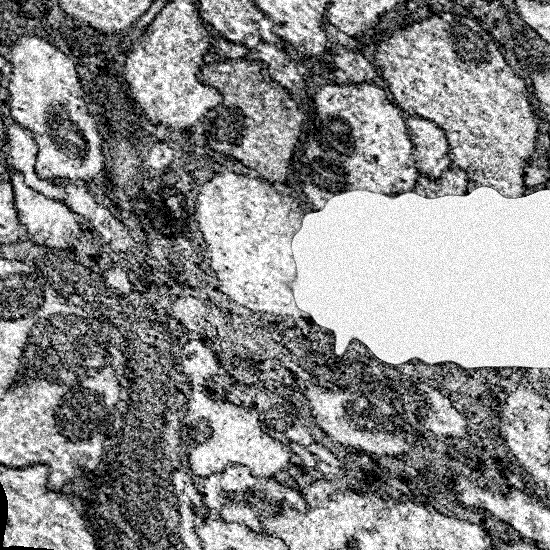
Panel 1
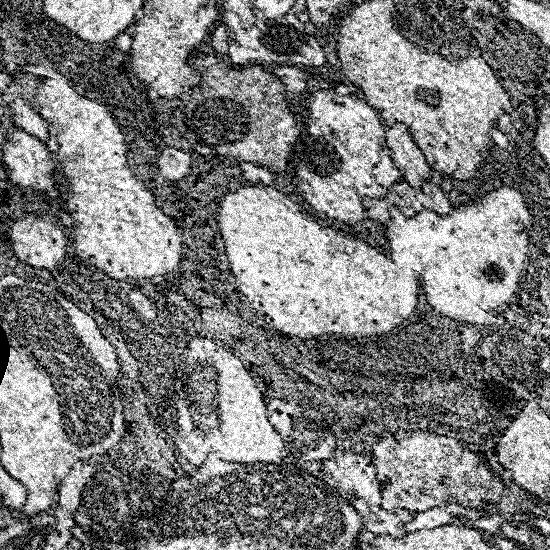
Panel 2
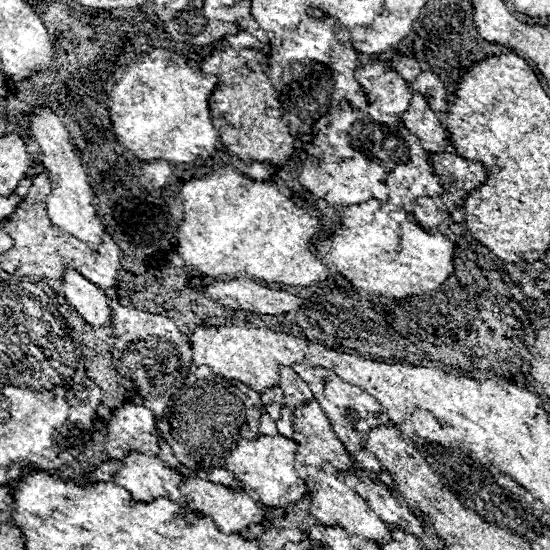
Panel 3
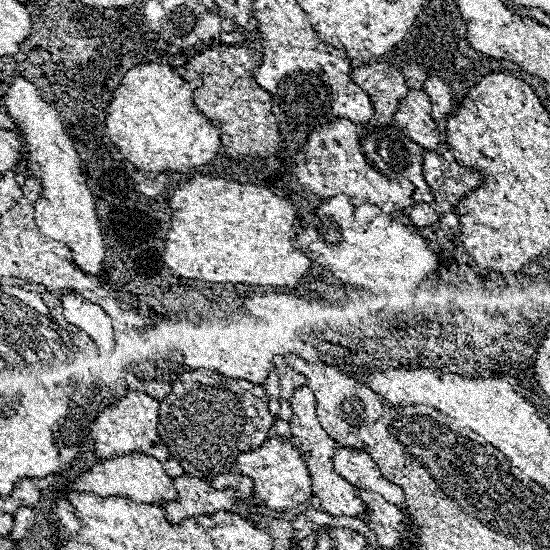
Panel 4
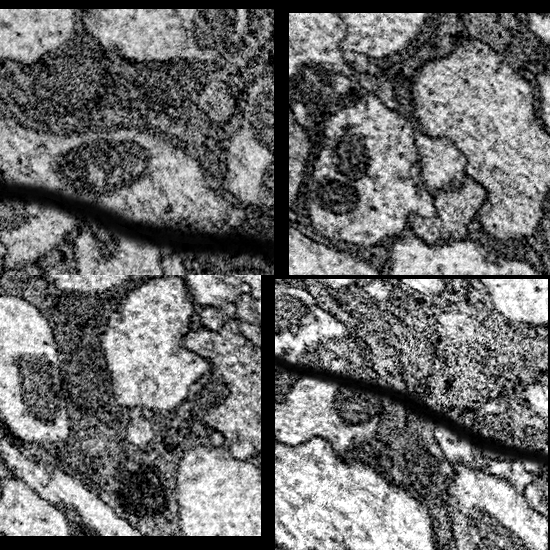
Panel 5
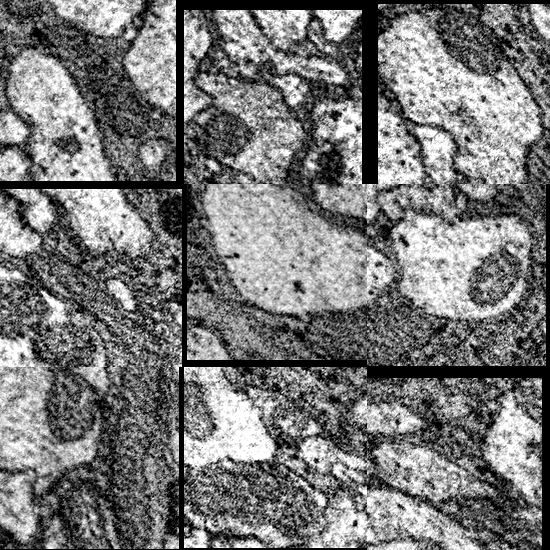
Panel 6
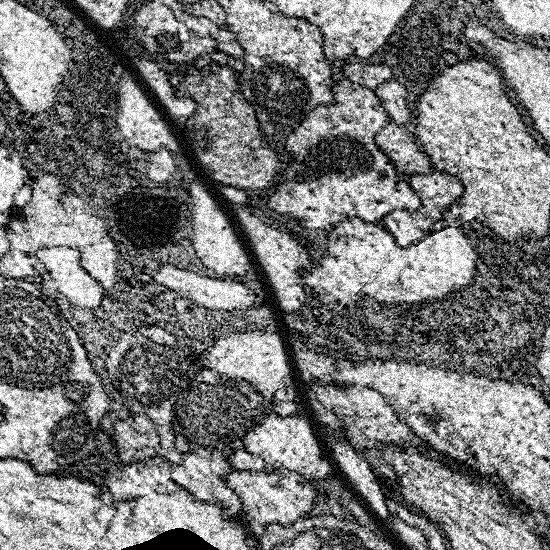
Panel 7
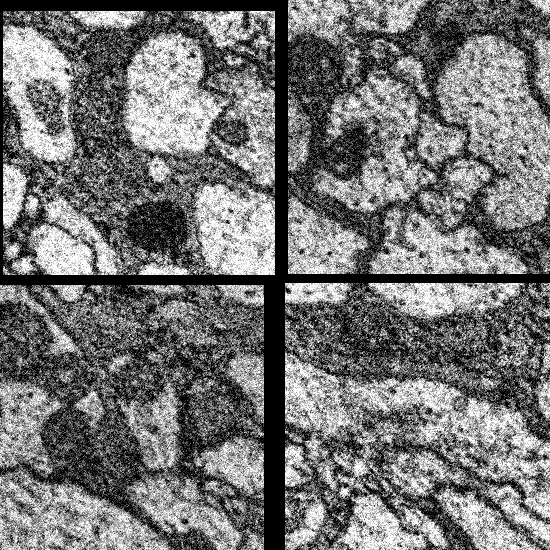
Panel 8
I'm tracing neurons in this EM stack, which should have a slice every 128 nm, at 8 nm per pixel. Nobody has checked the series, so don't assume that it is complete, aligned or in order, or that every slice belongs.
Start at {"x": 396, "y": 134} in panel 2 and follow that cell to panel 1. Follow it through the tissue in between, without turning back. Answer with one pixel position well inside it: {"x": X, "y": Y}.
{"x": 431, "y": 148}

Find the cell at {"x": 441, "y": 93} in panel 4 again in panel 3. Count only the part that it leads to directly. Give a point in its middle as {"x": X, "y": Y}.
{"x": 430, "y": 85}

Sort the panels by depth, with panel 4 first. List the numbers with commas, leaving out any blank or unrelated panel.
4, 3, 7, 8, 5, 1, 6, 2

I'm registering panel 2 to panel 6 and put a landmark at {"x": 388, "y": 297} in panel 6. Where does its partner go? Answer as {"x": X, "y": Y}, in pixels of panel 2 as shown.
{"x": 406, "y": 304}

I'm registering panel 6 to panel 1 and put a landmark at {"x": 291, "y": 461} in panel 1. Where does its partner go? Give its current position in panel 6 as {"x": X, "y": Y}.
{"x": 292, "y": 458}

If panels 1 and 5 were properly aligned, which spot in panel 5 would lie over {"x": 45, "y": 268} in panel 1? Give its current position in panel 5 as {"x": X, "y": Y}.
{"x": 313, "y": 288}

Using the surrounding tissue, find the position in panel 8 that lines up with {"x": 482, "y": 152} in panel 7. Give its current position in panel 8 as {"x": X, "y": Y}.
{"x": 514, "y": 137}

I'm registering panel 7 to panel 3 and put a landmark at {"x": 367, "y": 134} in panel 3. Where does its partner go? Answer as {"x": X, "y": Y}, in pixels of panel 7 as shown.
{"x": 343, "y": 151}

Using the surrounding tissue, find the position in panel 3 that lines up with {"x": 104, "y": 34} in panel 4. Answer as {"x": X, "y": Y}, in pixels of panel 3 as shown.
{"x": 110, "y": 33}

